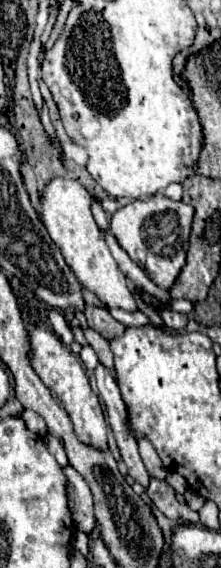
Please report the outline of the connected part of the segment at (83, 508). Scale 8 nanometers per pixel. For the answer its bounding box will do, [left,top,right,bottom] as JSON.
[62,465,94,535]

